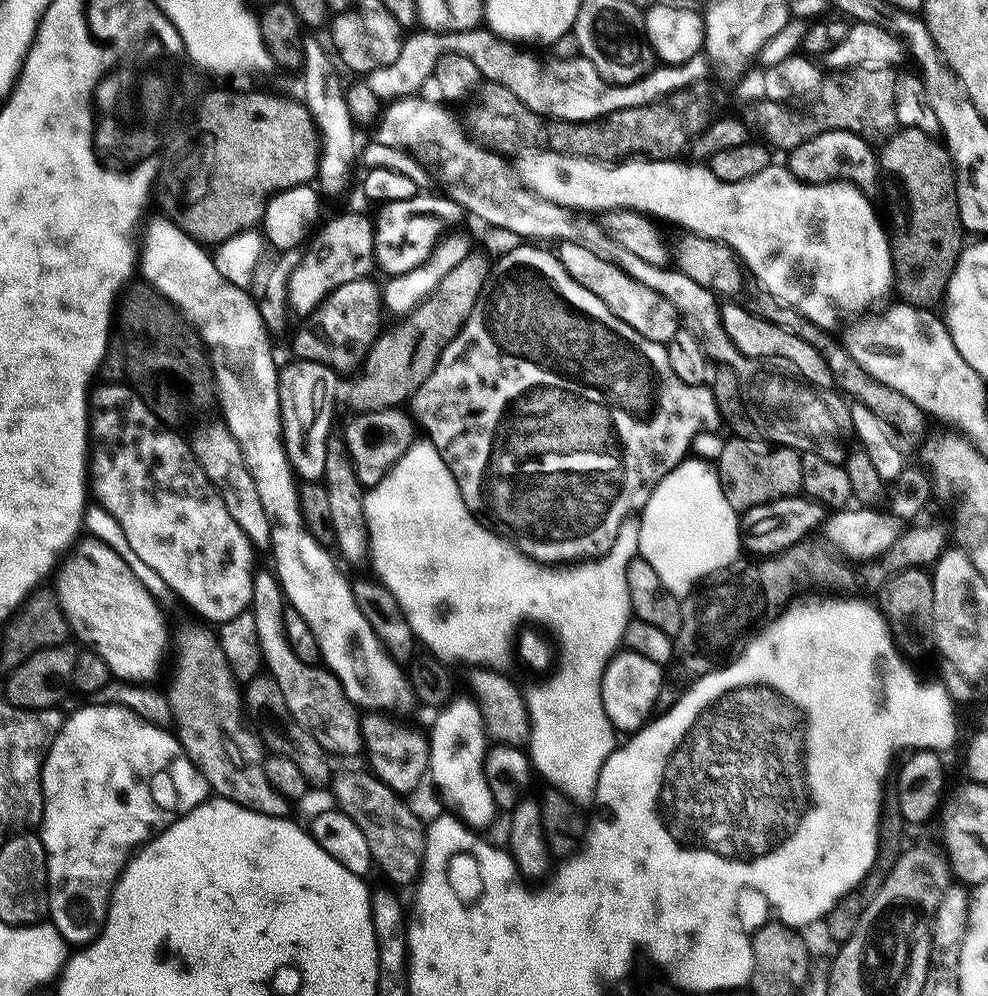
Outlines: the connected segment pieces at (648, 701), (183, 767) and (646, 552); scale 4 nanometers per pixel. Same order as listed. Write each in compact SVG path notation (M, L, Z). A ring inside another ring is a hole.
M621 650L612 657L600 681L602 706L613 729L620 734L631 734L653 719L660 704L660 694L666 687L666 672L661 665L650 662L650 658L642 658L642 654Z
M89 703L87 707L88 708L78 709L73 716L69 715L67 719L65 719L63 726L60 727L59 734L52 739L52 745L48 751L48 756L44 760L44 770L42 773L42 809L44 808L44 825L38 829L40 840L42 843L44 843L44 851L48 854L48 907L50 909L50 920L51 923L56 925L56 928L62 933L65 941L67 941L69 945L76 944L72 946L87 946L92 943L94 937L97 935L97 933L99 933L102 927L101 921L103 921L106 915L106 909L110 903L110 893L116 881L120 879L121 872L127 868L129 861L132 860L137 849L147 844L157 832L167 828L168 825L173 824L178 817L185 816L188 812L192 811L192 809L197 808L199 804L203 804L204 801L209 799L210 796L210 789L208 783L206 782L206 778L202 773L200 773L200 771L198 771L191 757L185 754L184 747L180 745L180 741L176 739L175 735L173 735L168 728L159 728L158 726L154 726L150 722L146 722L144 717L135 716L132 711L129 710L129 708L123 708L122 706L114 706L113 704Z
M685 458L680 465L650 494L650 498L639 515L640 522L640 550L650 566L654 566L658 578L662 578L662 586L670 590L670 594L681 598L688 595L701 582L731 569L736 555L742 552L742 537L740 535L740 516L732 509L730 502L726 502L724 487L720 485L717 469L707 460L699 458Z

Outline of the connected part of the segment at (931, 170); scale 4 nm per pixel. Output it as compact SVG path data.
M901 127L883 141L881 148L878 180L882 188L884 184L888 199L886 228L892 246L894 292L903 303L932 310L943 301L948 280L966 247L956 193L956 165L947 147L933 133L917 128Z

